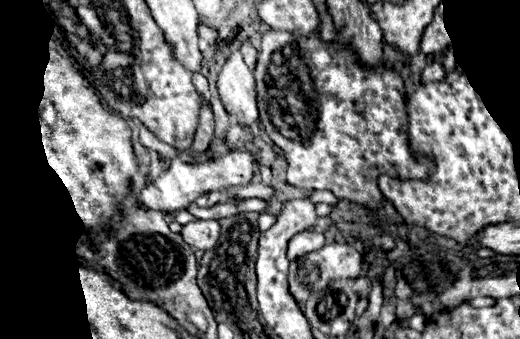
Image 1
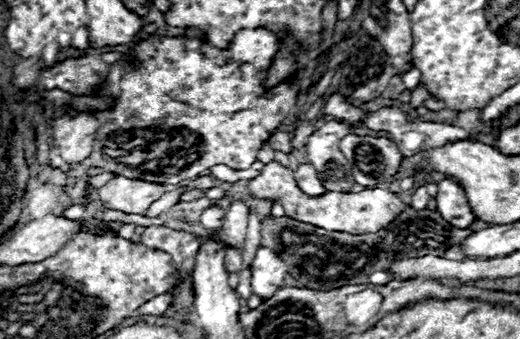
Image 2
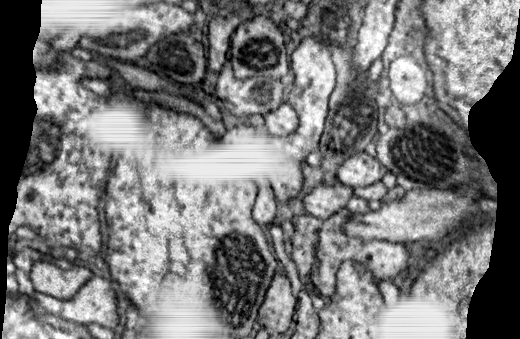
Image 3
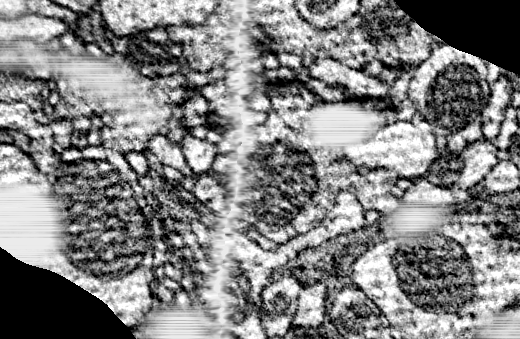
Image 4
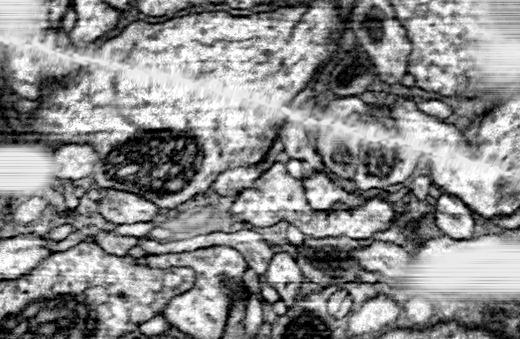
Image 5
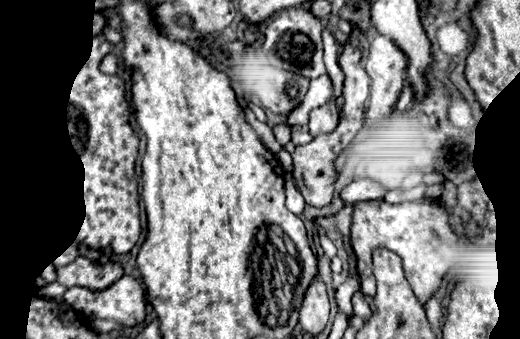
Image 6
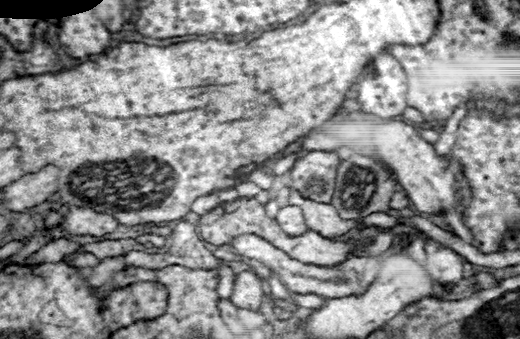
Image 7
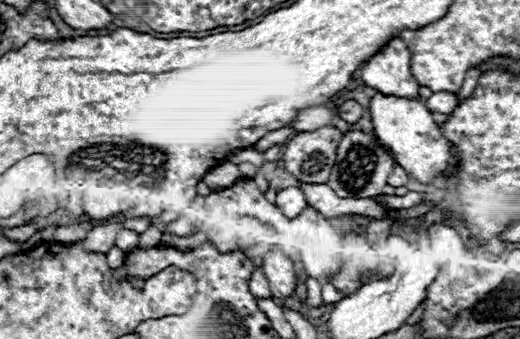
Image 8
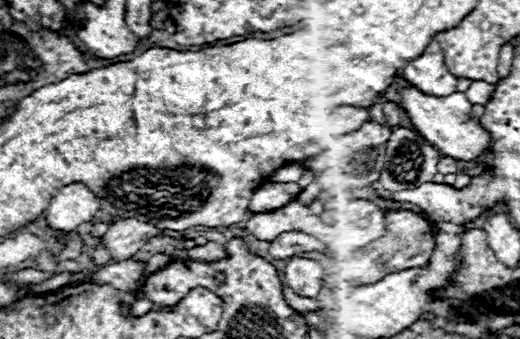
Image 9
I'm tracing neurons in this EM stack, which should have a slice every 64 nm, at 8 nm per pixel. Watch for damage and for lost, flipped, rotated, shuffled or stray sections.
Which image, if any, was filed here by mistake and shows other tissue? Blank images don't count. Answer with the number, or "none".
4

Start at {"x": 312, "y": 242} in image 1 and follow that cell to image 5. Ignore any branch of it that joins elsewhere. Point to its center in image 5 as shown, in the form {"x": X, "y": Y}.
{"x": 321, "y": 193}

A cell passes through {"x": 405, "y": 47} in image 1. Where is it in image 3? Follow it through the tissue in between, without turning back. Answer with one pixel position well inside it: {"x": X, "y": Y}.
{"x": 95, "y": 304}

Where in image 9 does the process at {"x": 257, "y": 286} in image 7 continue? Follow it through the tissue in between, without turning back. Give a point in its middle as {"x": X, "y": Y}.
{"x": 304, "y": 276}

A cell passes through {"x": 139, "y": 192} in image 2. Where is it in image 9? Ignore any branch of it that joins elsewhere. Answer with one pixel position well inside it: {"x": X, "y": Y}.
{"x": 124, "y": 238}

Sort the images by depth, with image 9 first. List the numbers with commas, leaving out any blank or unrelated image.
9, 8, 7, 6, 5, 3, 2, 1

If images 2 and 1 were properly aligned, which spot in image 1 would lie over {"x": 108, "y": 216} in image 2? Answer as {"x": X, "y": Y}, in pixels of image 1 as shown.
{"x": 207, "y": 62}

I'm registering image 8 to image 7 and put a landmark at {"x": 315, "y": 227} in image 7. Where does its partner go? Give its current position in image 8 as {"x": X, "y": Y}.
{"x": 313, "y": 207}

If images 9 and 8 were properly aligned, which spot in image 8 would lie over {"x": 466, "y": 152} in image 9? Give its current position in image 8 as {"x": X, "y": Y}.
{"x": 420, "y": 165}

